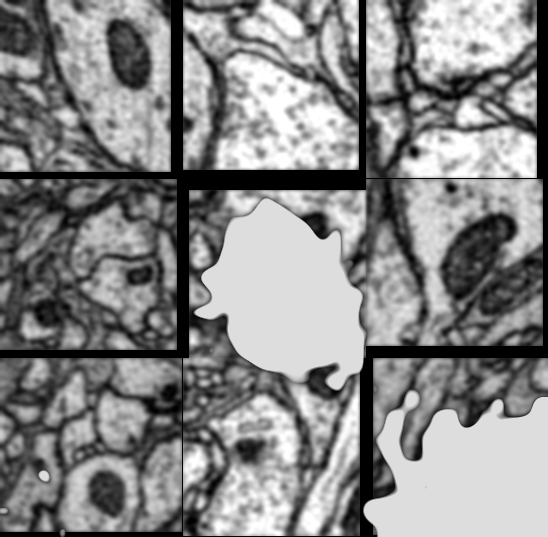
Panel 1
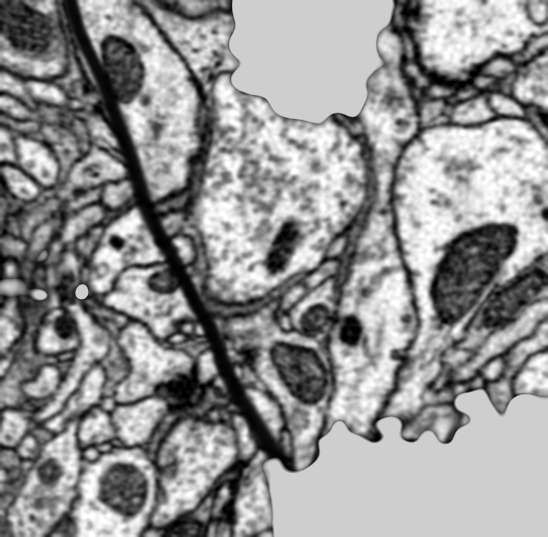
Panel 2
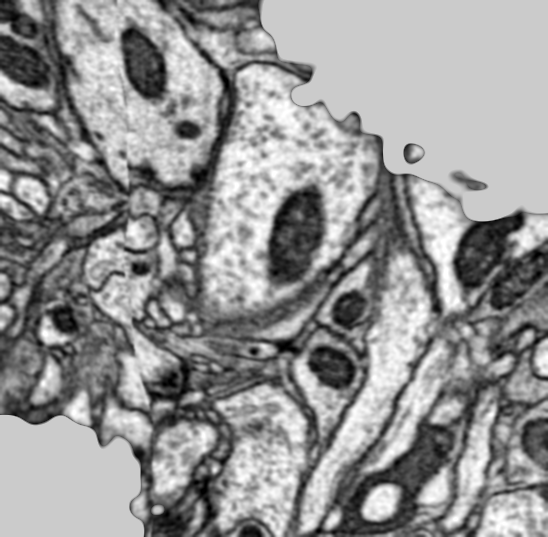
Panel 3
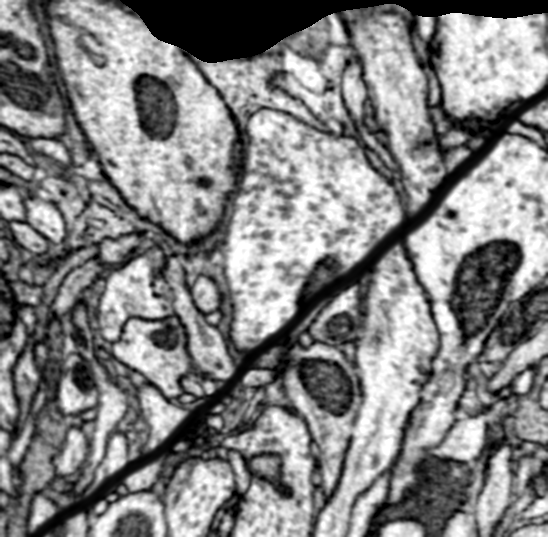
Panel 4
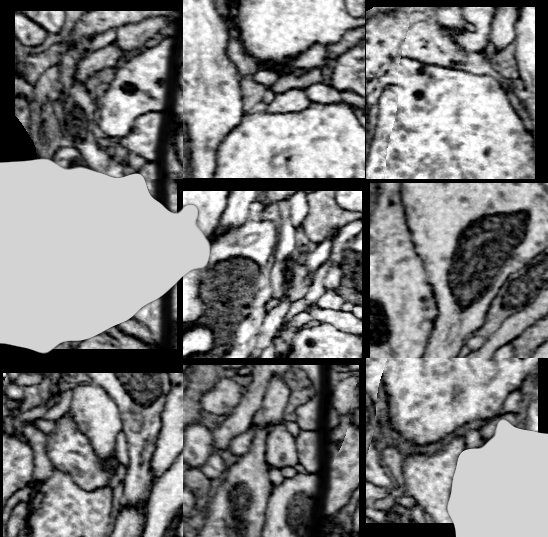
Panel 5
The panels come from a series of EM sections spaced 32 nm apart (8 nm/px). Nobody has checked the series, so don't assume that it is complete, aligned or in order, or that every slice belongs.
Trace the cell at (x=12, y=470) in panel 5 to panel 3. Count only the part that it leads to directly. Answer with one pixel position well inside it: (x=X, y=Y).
(x=179, y=448)

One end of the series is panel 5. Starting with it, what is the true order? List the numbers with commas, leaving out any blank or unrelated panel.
5, 2, 4, 1, 3

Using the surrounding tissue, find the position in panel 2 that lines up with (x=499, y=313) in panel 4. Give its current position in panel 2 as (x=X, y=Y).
(x=482, y=296)

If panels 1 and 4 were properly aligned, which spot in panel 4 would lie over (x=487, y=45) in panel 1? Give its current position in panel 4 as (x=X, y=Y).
(x=512, y=78)

